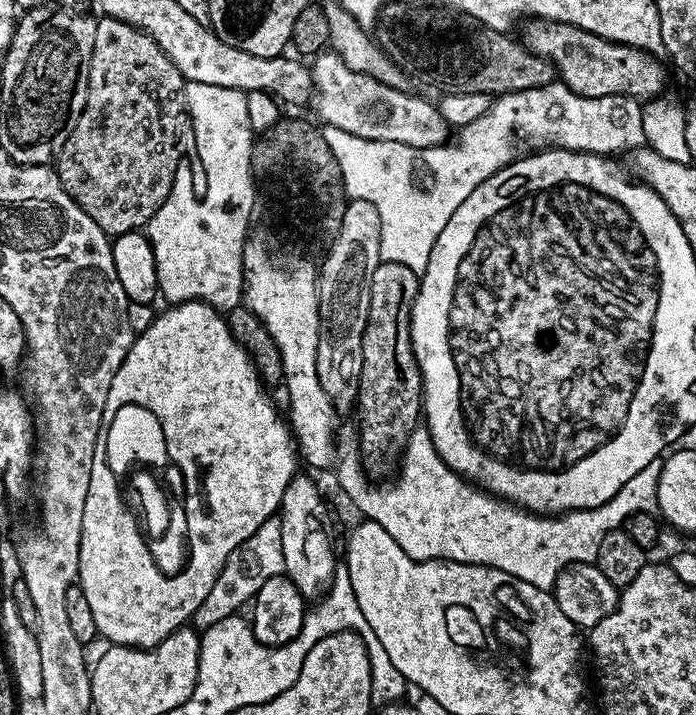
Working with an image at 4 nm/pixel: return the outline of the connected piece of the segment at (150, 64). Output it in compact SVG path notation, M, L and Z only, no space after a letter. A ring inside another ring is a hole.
M101 15L96 20L86 106L70 138L61 146L54 167L66 194L109 237L143 229L170 194L178 166L193 147L192 117L184 100L185 83L178 66L166 58L154 38L113 16Z

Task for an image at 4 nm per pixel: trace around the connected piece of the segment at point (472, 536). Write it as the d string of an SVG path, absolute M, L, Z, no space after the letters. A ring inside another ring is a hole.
M418 426L412 431L412 437L404 448L404 455L398 461L398 475L393 488L380 489L379 483L373 482L366 475L361 457L355 451L348 452L336 464L336 480L340 488L352 499L352 504L361 512L361 517L371 523L382 526L406 554L416 561L453 560L463 564L481 564L498 570L506 570L506 574L514 574L514 578L522 578L522 582L530 582L530 586L538 586L549 590L555 589L558 574L572 564L590 564L595 561L598 546L602 546L602 538L606 534L617 531L633 512L643 512L653 507L661 461L650 462L643 470L638 470L610 502L606 502L599 510L579 508L577 512L566 512L553 518L548 514L527 512L507 500L485 492L476 487L471 480L460 473L450 470L446 462L434 450L434 442L430 438L427 427Z

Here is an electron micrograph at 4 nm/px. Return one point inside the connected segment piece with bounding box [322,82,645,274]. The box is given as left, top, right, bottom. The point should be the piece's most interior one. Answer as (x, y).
(415, 190)

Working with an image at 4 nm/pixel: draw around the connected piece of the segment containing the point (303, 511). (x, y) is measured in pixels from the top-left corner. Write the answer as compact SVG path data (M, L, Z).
M293 476L290 486L286 486L286 494L282 494L282 502L278 517L282 532L282 553L285 558L284 571L290 582L304 596L305 601L316 602L324 595L332 584L338 559L332 553L333 537L324 529L324 496L320 488L308 476Z

